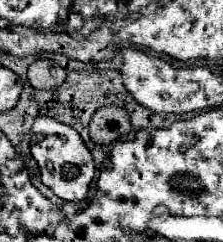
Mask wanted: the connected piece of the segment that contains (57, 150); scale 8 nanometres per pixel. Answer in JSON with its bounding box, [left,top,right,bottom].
[30,117,94,201]

